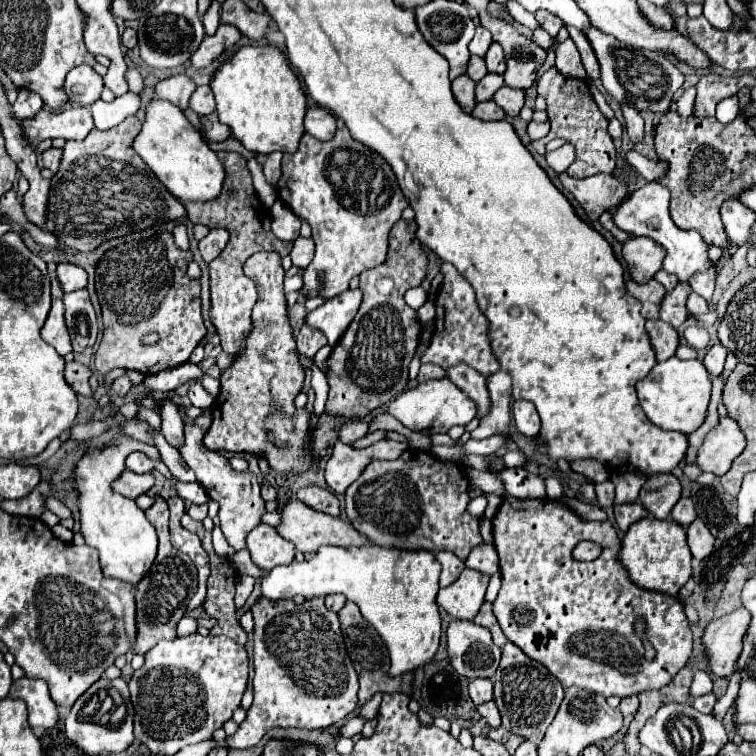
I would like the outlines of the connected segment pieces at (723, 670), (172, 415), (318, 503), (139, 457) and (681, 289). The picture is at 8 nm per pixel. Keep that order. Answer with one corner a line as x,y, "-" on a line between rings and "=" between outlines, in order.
740,607
730,615
714,619
704,631
704,645
710,657
710,667
718,677
730,677
736,671
736,661
742,649
742,637
748,631
752,615
=
164,399
162,403
162,435
166,437
166,441
172,445
172,447
180,447
184,443
184,421
180,417
180,411
178,411
178,405
170,403
168,399
=
306,487
306,489
300,489
296,493
296,497
302,503
306,503
308,507
312,507
314,511
322,511
322,513
328,513
332,517
338,517
340,515
340,501
336,499
334,493
330,493
326,489
=
136,451
136,453
130,453
128,455
128,461
126,461
126,469
134,471
134,473
148,473
150,469
156,469
160,463
152,461
150,457
146,457
144,453
=
678,283
674,291
670,291
662,301
660,319
670,323
674,329
682,325
682,311
686,309
686,301
692,293
692,287
688,283

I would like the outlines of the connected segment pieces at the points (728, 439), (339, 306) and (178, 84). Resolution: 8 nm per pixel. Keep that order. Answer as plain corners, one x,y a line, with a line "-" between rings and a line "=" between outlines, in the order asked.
722,417
718,427
706,435
698,451
698,465
702,471
710,471
720,477
730,469
734,457
744,451
744,445
746,439
736,421
=
348,289
346,293
340,293
338,297
328,299
318,309
306,313
302,323
312,325
314,329
320,329
326,335
330,347
334,347
344,335
344,331
348,329
350,321
354,319
360,307
360,301
362,301
362,291
=
174,75
170,79
164,79
156,85
156,97
168,99
180,109
188,109
188,99
194,93
196,85
190,77
186,75

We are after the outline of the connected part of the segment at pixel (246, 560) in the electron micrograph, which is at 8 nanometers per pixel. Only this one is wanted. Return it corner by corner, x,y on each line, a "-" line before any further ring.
246,549
236,551
236,553
230,557
230,563
236,567
236,571
238,571
238,573
252,575
254,579
258,579
258,577
262,577
262,575
264,575
264,571
262,571
258,565
254,565
254,563
252,563
250,553
248,553

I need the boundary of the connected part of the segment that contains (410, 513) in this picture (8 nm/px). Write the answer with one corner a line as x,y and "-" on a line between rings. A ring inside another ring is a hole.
410,447
408,451
404,451
398,459
394,459
394,461
372,461
366,469
364,469
364,473
346,489
346,515
348,515
348,519
350,519
350,523
352,523
352,527
356,529
356,531
360,531
362,535
366,535
372,543
376,543
376,545
382,545
382,547
390,547
390,549
404,549
404,551
452,551
452,553
456,553
462,561
466,561
466,557
468,557
468,553
476,547
476,545
482,545
484,543
484,539
482,539
482,535
480,535
480,521
478,519
474,519
474,517
470,517
468,515
468,511
466,511
466,505
468,505
468,501
470,501
470,497
468,497
468,487
470,487
470,483
468,483
468,477
466,477
466,471
464,471
464,467
462,465
458,465
458,463
444,463
444,461
440,461
440,459
436,459
434,455
430,455
430,453
426,453
426,451
420,451
420,449
414,449
414,447

